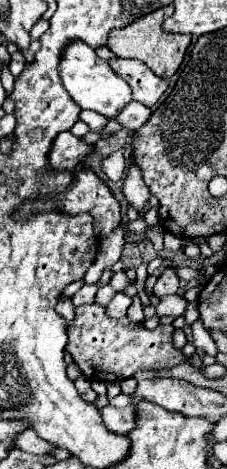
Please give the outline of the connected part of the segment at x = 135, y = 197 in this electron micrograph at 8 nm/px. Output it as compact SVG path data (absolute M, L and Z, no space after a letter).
M132 162L126 178L124 178L124 194L128 198L128 202L134 206L134 210L142 212L142 208L146 206L148 198L150 198L150 192L148 188L144 186L144 180L142 180L142 174L138 170L138 166Z

